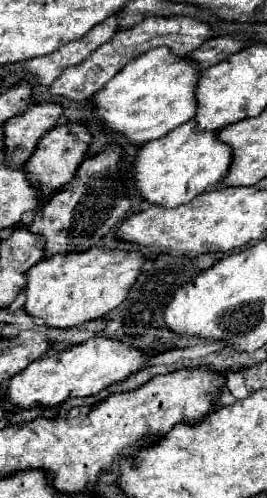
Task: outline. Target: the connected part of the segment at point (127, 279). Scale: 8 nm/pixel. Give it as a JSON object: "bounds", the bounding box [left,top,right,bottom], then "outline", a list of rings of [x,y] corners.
{"bounds":[24,248,142,328],"outline":[[[92,248],[84,254],[54,254],[52,258],[42,258],[32,270],[28,270],[28,298],[24,308],[30,316],[58,328],[72,328],[92,318],[102,318],[128,296],[142,266],[142,252],[112,248]]]}

